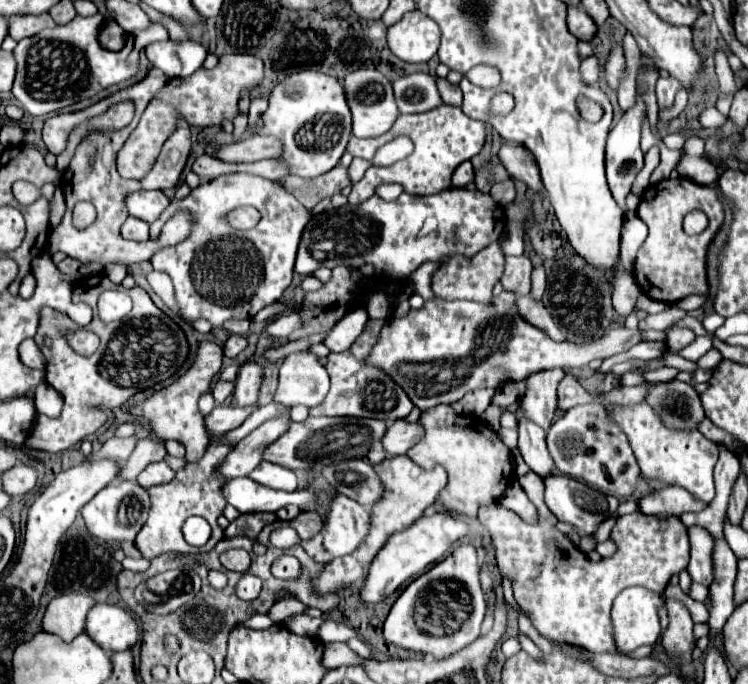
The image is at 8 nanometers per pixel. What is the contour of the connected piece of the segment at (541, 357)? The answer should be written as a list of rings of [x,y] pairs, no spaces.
[[[503,291],[489,305],[445,299],[425,301],[423,309],[411,309],[405,317],[393,319],[383,327],[367,363],[391,375],[413,405],[425,411],[441,403],[455,403],[473,389],[499,387],[505,377],[521,381],[543,369],[583,367],[593,359],[623,353],[641,341],[641,329],[619,327],[591,343],[555,343],[537,327],[523,321],[515,311],[515,293]]]

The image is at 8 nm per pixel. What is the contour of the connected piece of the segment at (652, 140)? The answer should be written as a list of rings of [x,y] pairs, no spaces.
[[[646,118],[642,127],[642,134],[640,141],[640,146],[642,151],[646,153],[647,150],[650,149],[652,146],[654,146],[657,141],[662,141],[662,140],[657,140],[655,136],[652,134],[649,126],[649,121]]]

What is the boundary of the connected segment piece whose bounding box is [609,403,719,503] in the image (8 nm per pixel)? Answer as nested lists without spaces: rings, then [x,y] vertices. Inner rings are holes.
[[[639,403],[633,407],[619,405],[613,411],[609,411],[609,417],[625,431],[643,475],[649,475],[651,479],[657,479],[665,485],[681,485],[705,503],[709,503],[715,497],[713,467],[719,455],[717,443],[709,441],[699,431],[669,431],[647,403]]]

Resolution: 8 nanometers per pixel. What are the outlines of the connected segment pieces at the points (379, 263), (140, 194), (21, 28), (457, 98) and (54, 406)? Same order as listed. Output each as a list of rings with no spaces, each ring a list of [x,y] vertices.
[[[449,189],[441,191],[437,195],[409,195],[401,193],[395,201],[383,201],[381,197],[371,197],[363,203],[345,205],[341,209],[327,209],[325,213],[315,215],[301,237],[299,251],[297,251],[297,263],[295,271],[301,275],[311,275],[319,267],[355,267],[359,269],[363,263],[371,263],[377,271],[377,275],[389,275],[393,279],[407,279],[417,267],[421,267],[427,261],[441,261],[449,255],[465,255],[473,257],[481,249],[485,249],[489,243],[499,241],[505,231],[505,211],[499,203],[493,201],[489,193],[481,191],[469,191],[469,189]]]
[[[137,191],[127,197],[129,215],[153,223],[163,209],[169,205],[169,199],[163,191]]]
[[[43,13],[43,15],[13,15],[7,21],[9,21],[9,35],[15,41],[21,41],[29,35],[37,35],[39,31],[55,25],[55,21],[51,19],[49,13]]]
[[[437,79],[437,87],[439,87],[439,93],[447,105],[455,105],[455,107],[461,105],[463,91],[459,89],[459,85],[451,85],[447,79]]]
[[[41,383],[35,389],[35,405],[39,413],[47,417],[59,417],[63,409],[63,399],[49,383]]]

